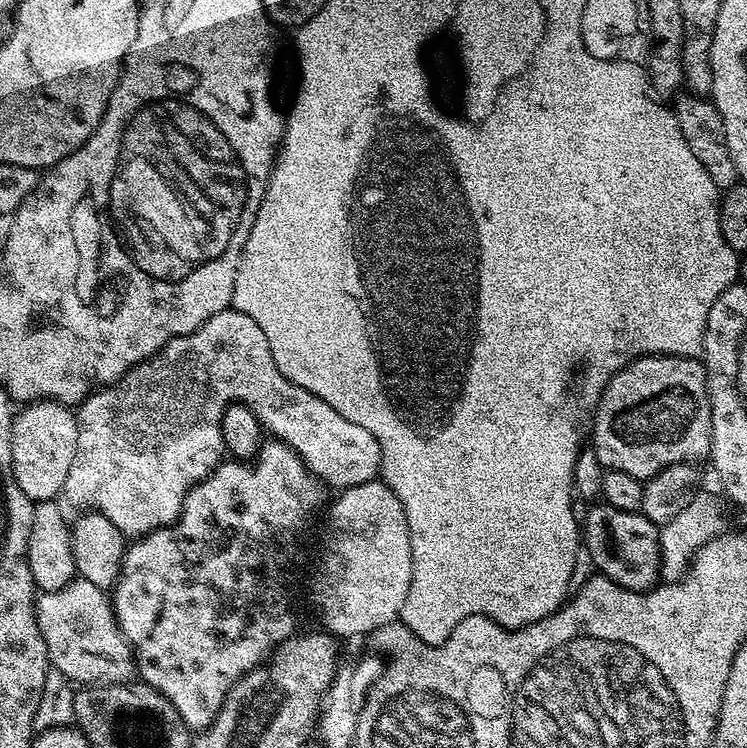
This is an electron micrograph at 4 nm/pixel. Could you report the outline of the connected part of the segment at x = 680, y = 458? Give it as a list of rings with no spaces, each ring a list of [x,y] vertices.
[[[640,356],[604,386],[596,404],[590,447],[605,470],[622,470],[630,478],[649,480],[671,464],[707,461],[712,450],[712,407],[708,397],[708,374],[703,363],[691,356]]]

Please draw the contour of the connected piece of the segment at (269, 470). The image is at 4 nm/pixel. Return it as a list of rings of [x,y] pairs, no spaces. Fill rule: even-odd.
[[[265,439],[259,452],[247,462],[235,458],[225,459],[210,473],[205,480],[197,484],[184,495],[180,517],[167,528],[155,528],[153,532],[133,539],[125,547],[124,561],[120,567],[120,577],[116,579],[115,588],[111,589],[112,609],[116,612],[116,621],[120,632],[128,639],[136,662],[139,679],[158,690],[178,710],[182,722],[186,722],[189,730],[203,730],[212,725],[212,719],[224,705],[230,689],[237,684],[247,672],[263,665],[266,657],[280,647],[297,631],[296,620],[292,617],[292,608],[288,605],[288,571],[292,568],[292,559],[296,556],[296,547],[300,544],[300,535],[304,527],[312,520],[316,511],[323,509],[326,486],[304,464],[304,460],[283,440]]]

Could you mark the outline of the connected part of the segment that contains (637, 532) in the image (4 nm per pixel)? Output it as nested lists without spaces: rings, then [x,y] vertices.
[[[603,502],[593,503],[589,508],[592,509],[588,521],[582,524],[582,544],[596,567],[593,569],[631,592],[647,592],[657,587],[661,579],[660,528],[651,524],[641,511],[614,510],[614,506]]]

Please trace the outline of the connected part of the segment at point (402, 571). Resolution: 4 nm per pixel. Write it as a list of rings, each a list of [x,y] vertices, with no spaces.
[[[379,478],[370,482],[362,482],[358,486],[345,488],[337,496],[340,497],[333,504],[331,501],[326,508],[326,513],[328,512],[329,518],[332,519],[332,537],[329,538],[328,545],[325,546],[324,553],[320,556],[320,569],[317,570],[316,581],[312,584],[312,604],[316,607],[316,612],[320,615],[321,622],[324,623],[321,624],[323,631],[337,638],[343,638],[343,636],[367,637],[378,626],[391,624],[399,617],[402,610],[402,602],[406,600],[406,594],[410,588],[412,555],[410,554],[410,532],[406,526],[406,510],[402,510],[402,502],[398,502],[394,490],[390,490],[390,486],[386,486],[383,480]]]

